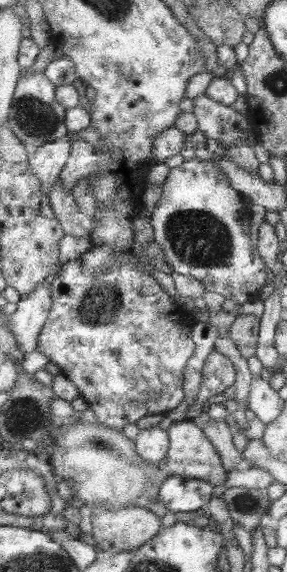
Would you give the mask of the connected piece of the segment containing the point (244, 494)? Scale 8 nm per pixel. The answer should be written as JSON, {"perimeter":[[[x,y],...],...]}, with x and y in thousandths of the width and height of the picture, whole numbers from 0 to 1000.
{"perimeter":[[[801,851],[777,862],[774,871],[791,879],[798,895],[819,916],[850,920],[882,930],[923,899],[937,900],[941,881],[923,857],[850,851]]]}

